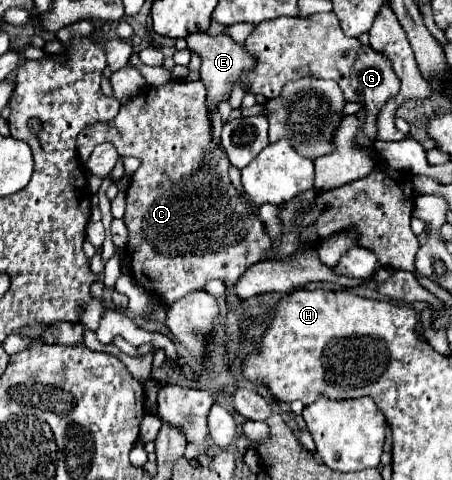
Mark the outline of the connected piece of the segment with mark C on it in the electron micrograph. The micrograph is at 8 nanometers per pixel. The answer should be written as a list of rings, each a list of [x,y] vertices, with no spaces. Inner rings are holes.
[[[171,81],[163,87],[147,87],[141,97],[121,105],[119,115],[107,123],[87,125],[77,137],[77,153],[87,163],[91,151],[99,143],[113,143],[121,155],[141,159],[141,167],[127,187],[125,225],[129,231],[127,255],[131,277],[167,309],[179,297],[201,289],[209,279],[221,279],[225,285],[237,279],[257,261],[267,259],[271,239],[263,221],[253,213],[249,197],[241,197],[227,177],[229,161],[211,139],[211,123],[205,113],[205,85],[195,81]]]

